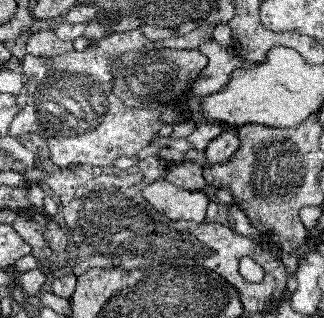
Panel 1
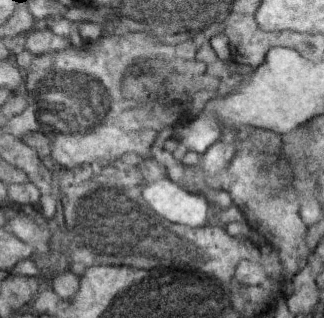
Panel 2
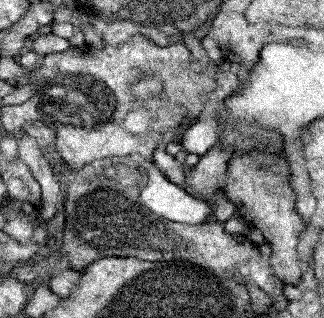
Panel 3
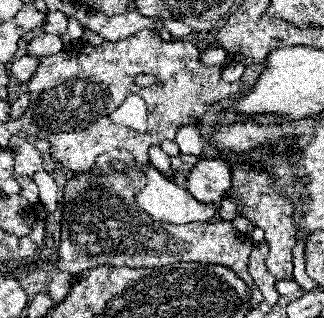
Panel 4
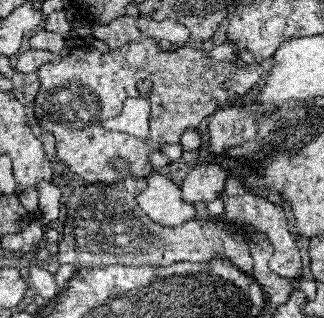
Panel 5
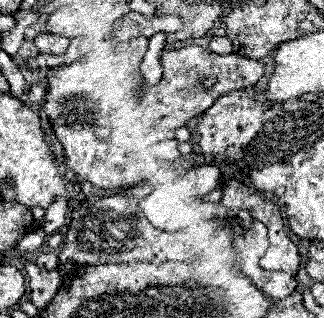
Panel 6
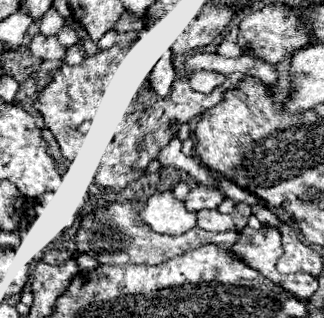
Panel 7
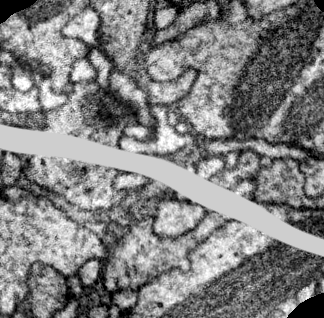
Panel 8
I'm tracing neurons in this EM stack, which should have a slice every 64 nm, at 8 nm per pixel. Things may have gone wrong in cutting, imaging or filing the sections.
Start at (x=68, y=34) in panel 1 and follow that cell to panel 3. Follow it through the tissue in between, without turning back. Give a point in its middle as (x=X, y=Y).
(x=63, y=30)

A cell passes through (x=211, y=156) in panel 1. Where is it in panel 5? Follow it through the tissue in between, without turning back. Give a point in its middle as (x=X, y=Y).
(x=203, y=185)

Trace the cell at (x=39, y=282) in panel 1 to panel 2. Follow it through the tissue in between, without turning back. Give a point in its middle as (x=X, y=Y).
(x=17, y=291)

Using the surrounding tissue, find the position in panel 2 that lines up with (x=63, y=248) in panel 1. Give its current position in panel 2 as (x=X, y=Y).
(x=64, y=249)

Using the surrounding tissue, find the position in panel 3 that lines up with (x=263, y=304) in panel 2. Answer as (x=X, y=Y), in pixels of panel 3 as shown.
(x=265, y=307)

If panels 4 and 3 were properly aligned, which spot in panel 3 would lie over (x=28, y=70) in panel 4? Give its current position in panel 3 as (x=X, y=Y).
(x=36, y=63)

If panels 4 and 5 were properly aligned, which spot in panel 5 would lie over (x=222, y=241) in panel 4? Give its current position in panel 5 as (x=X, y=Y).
(x=220, y=242)

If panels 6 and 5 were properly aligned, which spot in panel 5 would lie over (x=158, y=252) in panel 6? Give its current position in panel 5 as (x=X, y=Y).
(x=160, y=248)

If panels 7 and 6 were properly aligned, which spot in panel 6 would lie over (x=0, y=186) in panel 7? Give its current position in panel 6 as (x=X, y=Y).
(x=10, y=206)

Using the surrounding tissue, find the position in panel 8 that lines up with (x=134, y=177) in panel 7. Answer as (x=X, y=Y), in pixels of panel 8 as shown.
(x=135, y=190)

